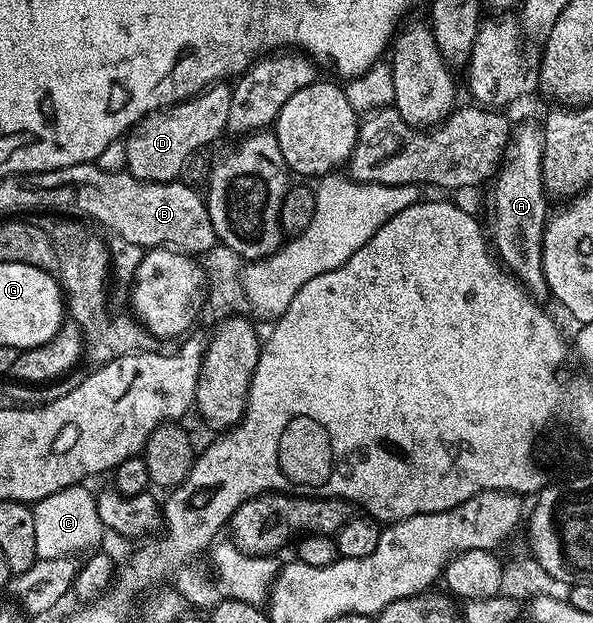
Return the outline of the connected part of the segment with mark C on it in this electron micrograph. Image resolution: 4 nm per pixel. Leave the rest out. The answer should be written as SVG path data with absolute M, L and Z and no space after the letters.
M87 485L61 489L31 507L33 526L37 536L37 553L40 559L61 557L64 553L90 552L99 543L105 528L97 511L96 492Z

